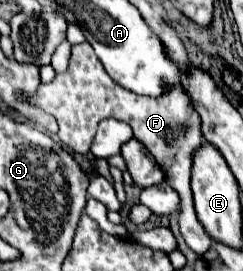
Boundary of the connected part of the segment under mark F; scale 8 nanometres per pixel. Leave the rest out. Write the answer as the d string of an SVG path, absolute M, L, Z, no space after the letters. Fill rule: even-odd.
M80 43L80 45L72 45L68 69L64 73L58 73L50 83L40 85L38 91L28 101L56 117L60 125L60 141L80 155L88 153L92 139L96 135L96 127L102 119L114 117L118 121L128 123L134 131L134 137L144 145L144 149L148 149L156 165L160 165L162 173L166 173L164 183L170 185L180 195L178 225L186 245L198 255L208 251L212 239L202 229L202 223L194 213L192 191L190 191L192 157L194 151L200 149L200 145L204 143L204 137L200 129L200 117L186 89L174 85L162 97L140 97L136 93L130 93L128 89L122 89L122 85L110 79L106 69L102 69L102 63L96 59L94 49L88 43Z

